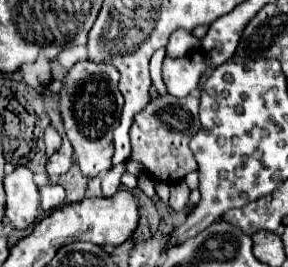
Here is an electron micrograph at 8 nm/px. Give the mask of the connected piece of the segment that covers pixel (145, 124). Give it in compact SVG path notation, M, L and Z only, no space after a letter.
M160 95L156 99L150 99L146 103L146 107L136 113L134 117L134 123L132 123L132 129L130 129L130 137L132 137L132 157L134 161L142 163L144 169L158 181L164 181L164 183L174 183L174 181L180 181L184 179L188 173L196 171L196 159L190 151L190 139L198 133L198 99L188 95L186 99L178 99L178 97L172 97L172 95Z

